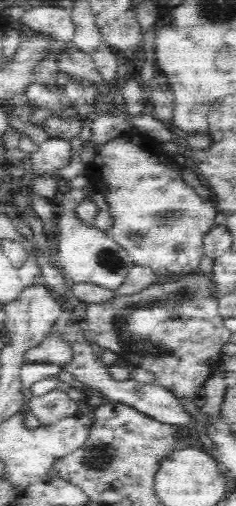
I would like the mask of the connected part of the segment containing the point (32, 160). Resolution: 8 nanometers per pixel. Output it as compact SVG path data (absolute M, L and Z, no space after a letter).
M49 138L33 154L29 154L27 168L37 174L55 174L71 160L71 144L61 138Z

